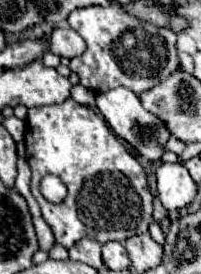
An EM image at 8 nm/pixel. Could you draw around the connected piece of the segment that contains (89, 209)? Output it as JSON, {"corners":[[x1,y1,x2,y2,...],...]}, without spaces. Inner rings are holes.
{"corners":[[72,98,62,104,30,108,24,142,32,168,30,188,58,244,70,248,82,238,92,238,100,244,108,240,122,242,148,232,148,224,152,222,152,194,146,172,92,108],[46,174,58,176,68,188,64,202,52,204,42,196,40,180]]}

